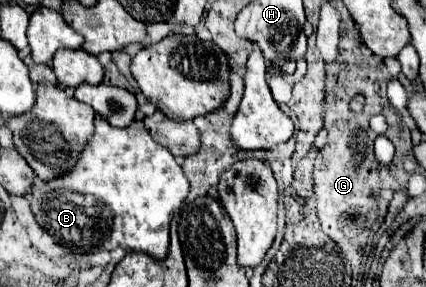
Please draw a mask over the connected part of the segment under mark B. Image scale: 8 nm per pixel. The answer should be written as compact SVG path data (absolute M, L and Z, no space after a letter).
M95 117L95 133L83 149L79 163L71 175L63 175L63 179L55 179L51 183L35 185L31 189L31 211L43 229L47 229L57 243L75 249L77 253L89 251L113 251L117 247L135 249L147 253L155 261L163 261L169 249L169 223L179 205L189 195L189 179L183 173L181 165L175 161L167 147L155 143L147 133L141 121L133 121L125 129L111 127L103 123L103 119Z

